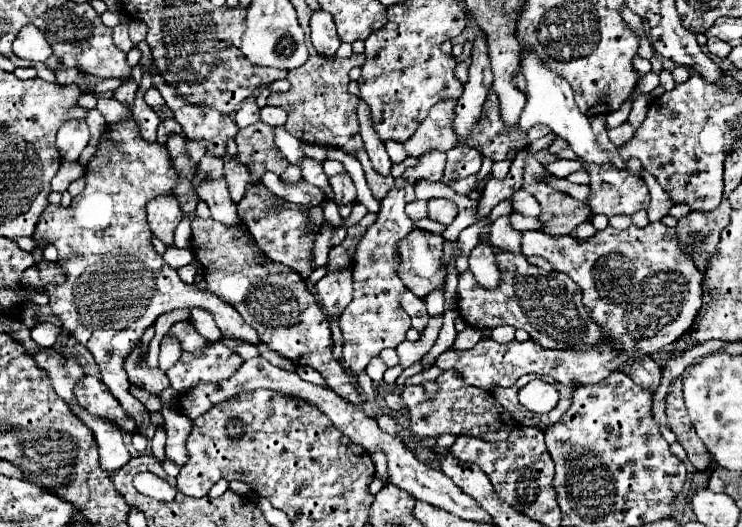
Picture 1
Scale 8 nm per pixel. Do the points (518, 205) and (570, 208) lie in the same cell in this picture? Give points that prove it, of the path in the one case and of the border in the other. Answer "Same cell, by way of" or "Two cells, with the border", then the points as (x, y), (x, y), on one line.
Two cells, with the border (522, 189), (532, 194), (541, 205), (541, 215), (539, 217)

